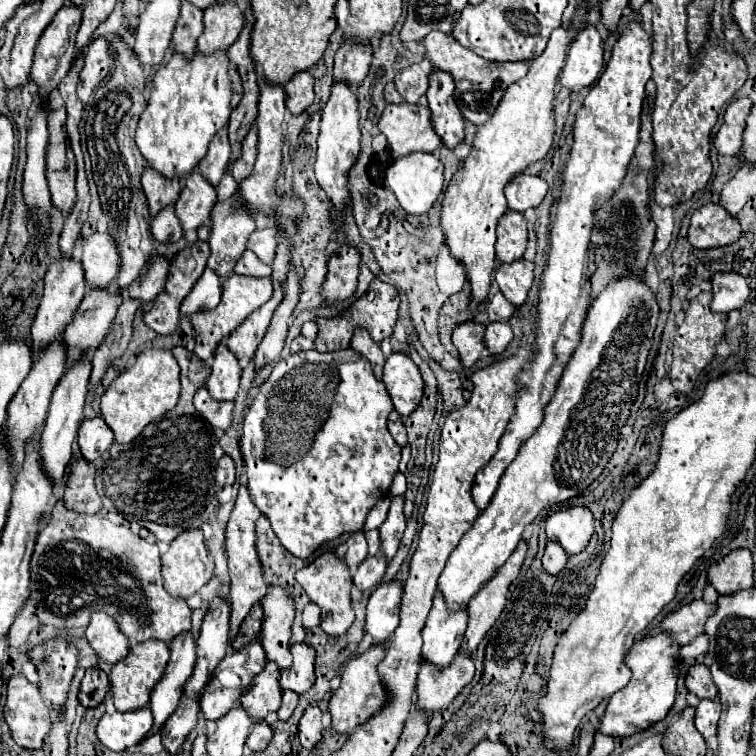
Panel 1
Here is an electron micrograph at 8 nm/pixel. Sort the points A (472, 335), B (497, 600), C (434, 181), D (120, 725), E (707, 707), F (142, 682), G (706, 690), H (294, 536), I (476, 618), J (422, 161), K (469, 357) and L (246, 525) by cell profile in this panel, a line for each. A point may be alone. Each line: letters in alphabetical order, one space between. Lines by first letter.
A K
B I
C J
D
E
F
G
H
L

